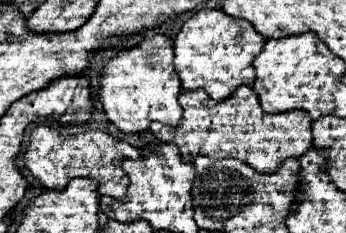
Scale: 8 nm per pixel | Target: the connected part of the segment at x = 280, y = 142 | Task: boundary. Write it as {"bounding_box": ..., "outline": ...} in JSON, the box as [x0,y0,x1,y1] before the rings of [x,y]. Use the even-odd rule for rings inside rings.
{"bounding_box":[149,86,311,172],"outline":[[[239,86],[229,98],[215,102],[205,94],[205,90],[185,90],[179,96],[179,104],[183,108],[183,118],[179,126],[163,126],[159,122],[153,122],[149,130],[161,140],[161,142],[173,142],[179,146],[179,152],[185,162],[193,162],[195,156],[203,154],[209,158],[237,158],[257,172],[275,172],[277,166],[285,158],[297,158],[307,152],[311,146],[311,118],[307,112],[301,110],[291,110],[291,112],[279,112],[279,114],[267,114],[261,110],[257,94],[249,86]]]}

